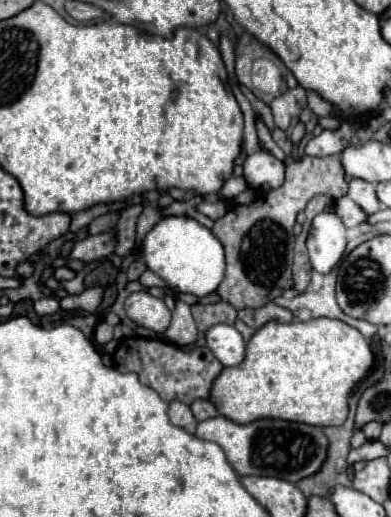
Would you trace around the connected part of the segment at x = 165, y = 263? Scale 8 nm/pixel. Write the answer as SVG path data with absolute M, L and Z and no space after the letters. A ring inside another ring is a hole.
M166 216L162 218L142 242L142 258L154 274L158 274L170 288L202 298L214 292L224 278L224 248L220 240L194 218Z

